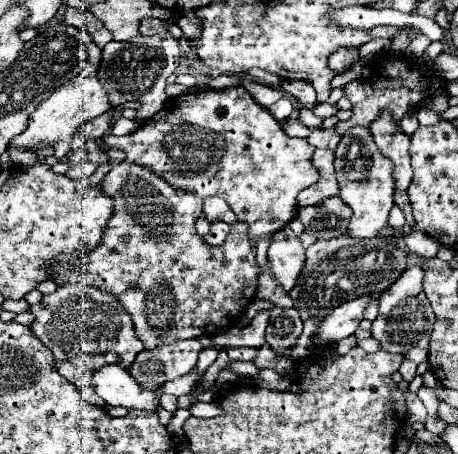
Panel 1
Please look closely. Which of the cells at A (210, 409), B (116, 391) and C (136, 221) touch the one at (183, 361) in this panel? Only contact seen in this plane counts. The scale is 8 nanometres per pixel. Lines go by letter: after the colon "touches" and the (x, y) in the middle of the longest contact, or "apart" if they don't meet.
A: apart
B: touches (139, 382)
C: touches (170, 343)

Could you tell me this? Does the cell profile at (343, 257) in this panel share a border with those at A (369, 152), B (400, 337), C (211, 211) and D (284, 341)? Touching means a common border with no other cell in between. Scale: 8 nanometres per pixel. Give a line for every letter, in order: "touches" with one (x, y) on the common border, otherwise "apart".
A: touches (359, 237)
B: touches (394, 281)
C: apart
D: touches (302, 324)

